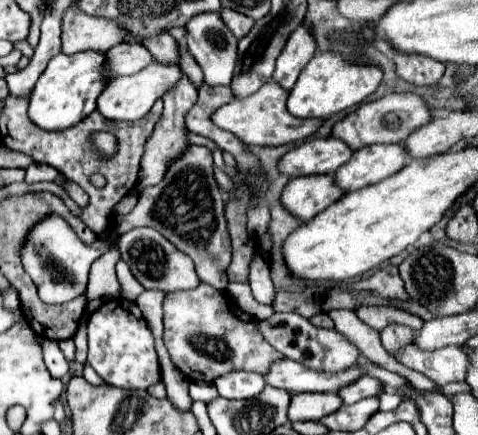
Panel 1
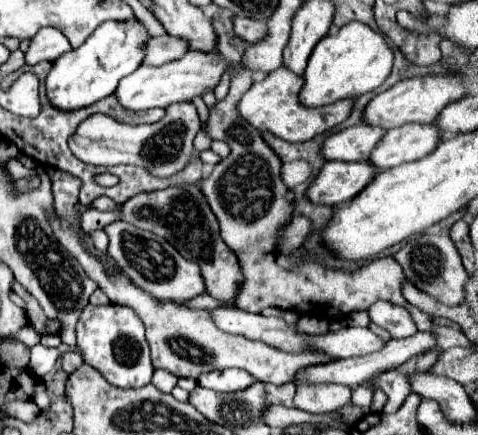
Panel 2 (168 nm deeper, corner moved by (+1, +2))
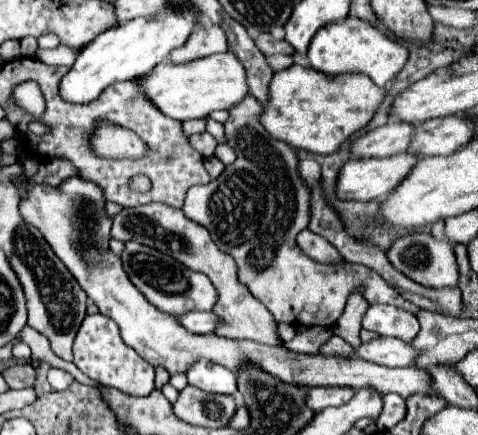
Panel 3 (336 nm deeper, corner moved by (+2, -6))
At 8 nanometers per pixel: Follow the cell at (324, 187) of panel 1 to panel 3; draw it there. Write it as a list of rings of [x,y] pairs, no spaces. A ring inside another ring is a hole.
[[[403,152],[397,156],[389,156],[385,160],[349,160],[339,174],[337,196],[343,200],[383,200],[393,186],[397,186],[405,176],[409,176],[409,168],[417,164],[419,156],[413,152]]]

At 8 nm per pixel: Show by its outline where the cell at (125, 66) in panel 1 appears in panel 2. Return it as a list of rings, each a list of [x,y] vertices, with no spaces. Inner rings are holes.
[[[160,36],[160,38],[150,38],[144,44],[144,60],[142,64],[150,64],[150,66],[160,66],[166,64],[170,60],[178,60],[188,52],[188,44],[182,38],[174,38],[174,36]]]

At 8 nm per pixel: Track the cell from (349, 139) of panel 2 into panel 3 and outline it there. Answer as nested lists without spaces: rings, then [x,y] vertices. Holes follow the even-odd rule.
[[[389,122],[357,138],[351,146],[351,152],[357,158],[385,158],[399,152],[407,152],[413,138],[413,130],[415,124]]]

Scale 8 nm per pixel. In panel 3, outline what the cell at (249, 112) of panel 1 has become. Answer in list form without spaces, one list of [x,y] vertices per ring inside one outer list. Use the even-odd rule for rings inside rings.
[[[293,64],[287,70],[275,72],[261,124],[273,138],[283,140],[297,150],[333,154],[351,134],[371,122],[385,96],[387,90],[377,88],[367,76],[337,76],[337,80],[329,80],[319,72],[313,72],[313,68]]]

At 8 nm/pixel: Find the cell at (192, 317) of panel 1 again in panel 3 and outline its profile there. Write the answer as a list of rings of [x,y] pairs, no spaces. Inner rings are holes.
[[[13,178],[13,182],[17,186],[23,186],[25,190],[25,198],[19,204],[21,216],[25,222],[33,224],[49,242],[49,246],[53,248],[53,252],[57,254],[57,258],[61,262],[65,262],[65,266],[69,268],[69,272],[77,278],[79,286],[85,290],[85,294],[95,302],[95,306],[99,308],[101,314],[109,316],[121,330],[121,338],[125,344],[129,344],[141,358],[145,358],[151,366],[163,366],[169,374],[175,372],[187,372],[187,368],[199,360],[199,358],[207,358],[213,360],[215,364],[221,364],[233,372],[237,372],[243,364],[255,364],[261,370],[281,378],[283,382],[289,384],[305,384],[309,388],[313,386],[351,386],[351,388],[363,388],[363,386],[371,386],[375,388],[379,394],[389,394],[389,392],[397,392],[403,398],[409,398],[415,392],[423,392],[423,394],[435,394],[431,384],[431,378],[425,370],[419,368],[389,368],[389,366],[379,366],[373,362],[365,362],[359,358],[325,358],[321,354],[315,356],[303,356],[303,354],[295,354],[291,350],[287,350],[285,346],[265,346],[259,342],[251,342],[251,340],[225,340],[219,338],[215,334],[193,334],[189,330],[185,330],[175,316],[163,314],[159,308],[155,308],[153,304],[149,304],[145,300],[145,296],[133,286],[133,282],[129,280],[129,276],[125,274],[123,266],[121,266],[121,258],[117,254],[111,252],[109,248],[109,240],[111,240],[111,224],[113,218],[105,214],[105,196],[101,192],[101,188],[97,188],[97,184],[89,182],[89,180],[81,180],[81,178],[69,178],[65,182],[61,182],[59,186],[49,186],[49,184],[31,184],[27,178]]]

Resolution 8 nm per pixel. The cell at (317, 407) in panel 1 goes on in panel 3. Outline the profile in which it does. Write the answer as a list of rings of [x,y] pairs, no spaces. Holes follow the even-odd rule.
[[[311,388],[307,392],[307,406],[315,412],[327,406],[341,406],[353,398],[353,388]]]

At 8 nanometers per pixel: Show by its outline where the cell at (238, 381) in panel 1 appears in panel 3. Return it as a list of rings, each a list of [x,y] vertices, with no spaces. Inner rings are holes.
[[[197,360],[193,368],[187,372],[189,384],[213,392],[213,394],[235,394],[237,392],[237,376],[211,360]]]

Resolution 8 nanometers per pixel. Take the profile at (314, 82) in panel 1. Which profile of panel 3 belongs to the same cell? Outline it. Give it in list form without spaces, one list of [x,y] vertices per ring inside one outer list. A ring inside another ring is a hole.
[[[347,16],[339,24],[325,24],[321,32],[313,38],[313,44],[309,44],[309,62],[315,70],[337,76],[347,72],[361,72],[367,74],[377,86],[385,86],[387,80],[395,78],[399,70],[405,66],[409,58],[409,50],[401,46],[397,40],[389,38],[381,30],[377,30],[371,24],[365,24],[365,20],[357,20]]]

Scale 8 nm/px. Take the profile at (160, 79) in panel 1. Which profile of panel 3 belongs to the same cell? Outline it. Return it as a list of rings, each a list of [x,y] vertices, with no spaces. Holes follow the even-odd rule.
[[[233,52],[205,56],[187,64],[157,64],[157,68],[141,78],[141,86],[163,114],[181,122],[191,118],[205,118],[213,110],[231,110],[249,94],[245,68]]]

